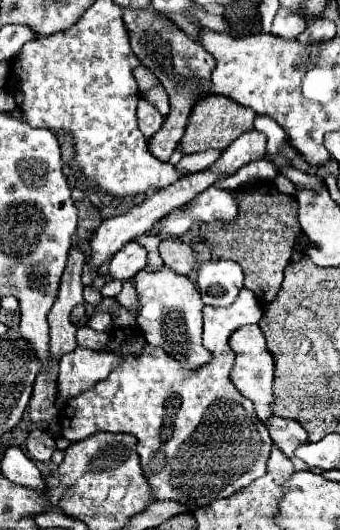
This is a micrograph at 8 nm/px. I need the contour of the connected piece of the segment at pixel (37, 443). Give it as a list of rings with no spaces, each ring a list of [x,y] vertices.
[[[34,429],[34,431],[28,433],[28,445],[26,447],[28,447],[30,455],[38,461],[48,461],[52,457],[52,453],[56,451],[54,437],[50,437],[42,429]]]

